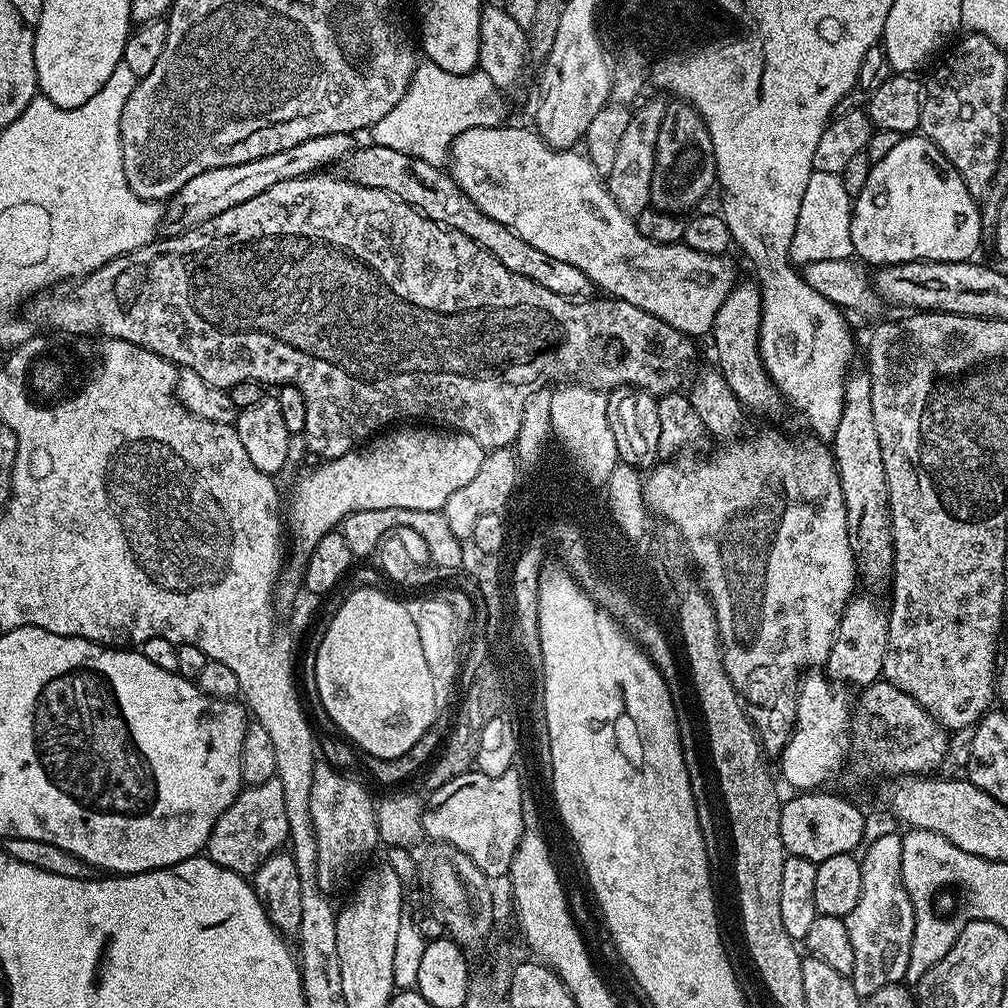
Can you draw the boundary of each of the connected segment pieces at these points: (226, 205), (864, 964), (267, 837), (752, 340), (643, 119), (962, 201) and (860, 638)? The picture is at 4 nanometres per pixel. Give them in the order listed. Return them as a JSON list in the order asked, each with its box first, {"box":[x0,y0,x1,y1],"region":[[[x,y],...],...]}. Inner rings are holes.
[{"box":[166,132,358,233],"region":[[[335,132],[334,134],[322,134],[318,138],[310,138],[298,146],[290,146],[290,150],[270,154],[262,158],[254,158],[250,162],[242,162],[234,166],[222,166],[214,170],[206,170],[202,174],[196,174],[186,182],[171,197],[166,208],[166,216],[172,221],[167,221],[166,228],[169,233],[184,232],[188,228],[198,226],[218,214],[222,210],[231,210],[234,206],[242,206],[242,202],[250,202],[250,198],[258,198],[270,186],[278,182],[296,180],[300,176],[310,176],[319,173],[327,164],[335,160],[343,161],[352,155],[358,147],[357,137],[351,132]]]},{"box":[843,832,914,998],"region":[[[888,832],[870,844],[863,849],[864,856],[860,860],[861,897],[848,916],[843,917],[850,934],[850,946],[854,946],[851,977],[861,998],[873,996],[882,986],[904,980],[910,962],[910,946],[914,942],[914,906],[902,882],[902,839]]]},{"box":[208,778,289,874],"region":[[[279,778],[270,782],[245,787],[234,798],[234,802],[214,822],[214,830],[208,839],[208,859],[241,874],[255,872],[256,865],[281,851],[289,843],[286,798]]]},{"box":[710,282,782,414],"region":[[[750,282],[737,283],[727,296],[726,302],[722,302],[712,323],[710,341],[716,347],[716,360],[720,363],[716,363],[718,371],[743,407],[749,411],[752,409],[768,414],[782,405],[782,397],[765,374],[764,360],[760,354],[761,294],[759,285]]]},{"box":[606,100,666,218],"region":[[[652,100],[649,104],[643,104],[641,103],[632,112],[630,126],[626,126],[626,134],[622,134],[622,142],[618,144],[618,155],[614,158],[614,166],[606,177],[608,192],[614,198],[614,202],[626,215],[633,218],[648,209],[652,202],[650,186],[654,178],[658,130],[662,126],[666,111],[665,101]]]},{"box":[850,134,982,266],"region":[[[904,134],[886,158],[873,163],[870,178],[866,178],[866,186],[862,186],[862,194],[854,197],[850,222],[852,251],[871,266],[905,264],[915,260],[972,260],[982,233],[980,210],[977,197],[968,193],[958,170],[944,157],[942,150],[938,150],[938,146],[934,146],[934,142],[927,140],[923,134]]]},{"box":[826,595,888,690],"region":[[[853,595],[838,622],[826,665],[829,680],[840,686],[851,686],[853,689],[856,687],[856,690],[862,690],[867,684],[873,684],[883,677],[888,649],[888,608],[872,597],[875,595],[860,595]]]}]

